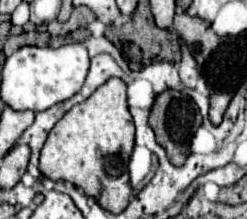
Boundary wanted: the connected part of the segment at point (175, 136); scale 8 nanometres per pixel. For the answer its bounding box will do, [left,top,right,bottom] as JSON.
[150,90,202,166]

